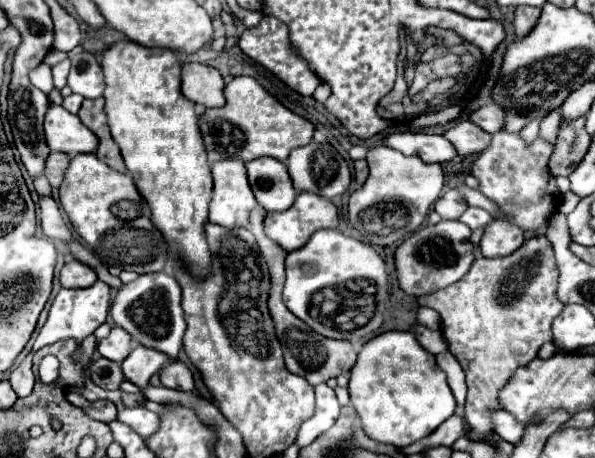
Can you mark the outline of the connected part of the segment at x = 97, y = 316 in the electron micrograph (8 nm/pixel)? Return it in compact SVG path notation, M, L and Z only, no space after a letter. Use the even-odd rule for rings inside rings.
M97 280L93 286L89 286L85 290L65 290L63 288L51 304L49 318L47 318L45 326L41 328L32 351L36 352L44 346L57 342L57 340L63 340L63 338L83 340L85 336L93 334L105 322L109 306L111 306L111 292L109 292L109 286L101 280Z

